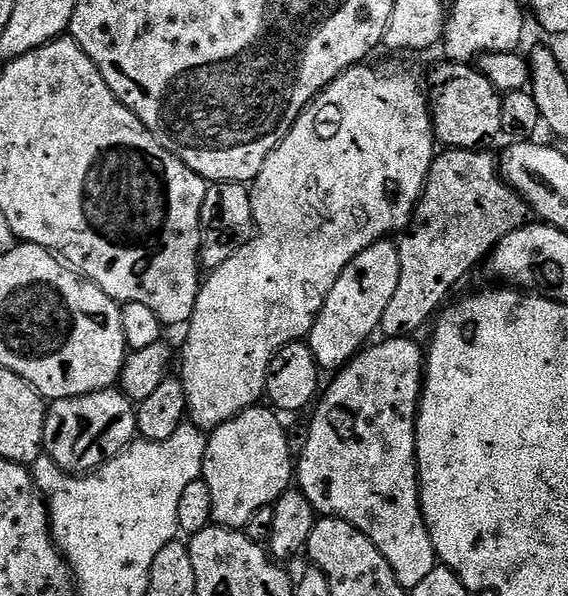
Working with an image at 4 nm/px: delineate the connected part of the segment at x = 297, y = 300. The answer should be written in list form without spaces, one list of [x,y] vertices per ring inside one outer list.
[[[368,64],[353,65],[345,73],[338,74],[321,93],[315,94],[312,104],[300,114],[292,130],[280,140],[280,145],[262,163],[262,171],[257,175],[256,180],[251,182],[252,214],[256,224],[252,240],[247,241],[233,257],[226,259],[226,263],[211,270],[203,278],[200,294],[194,303],[194,315],[186,326],[188,338],[184,341],[184,373],[182,372],[188,400],[187,416],[191,424],[201,431],[211,431],[216,426],[229,421],[243,409],[251,409],[257,404],[266,393],[270,359],[284,345],[307,338],[334,283],[338,283],[338,275],[342,275],[345,267],[358,254],[366,251],[366,247],[399,234],[408,228],[408,223],[412,220],[412,212],[420,202],[433,156],[438,149],[438,142],[432,132],[432,111],[428,103],[428,93],[421,78],[419,81],[404,65]]]

